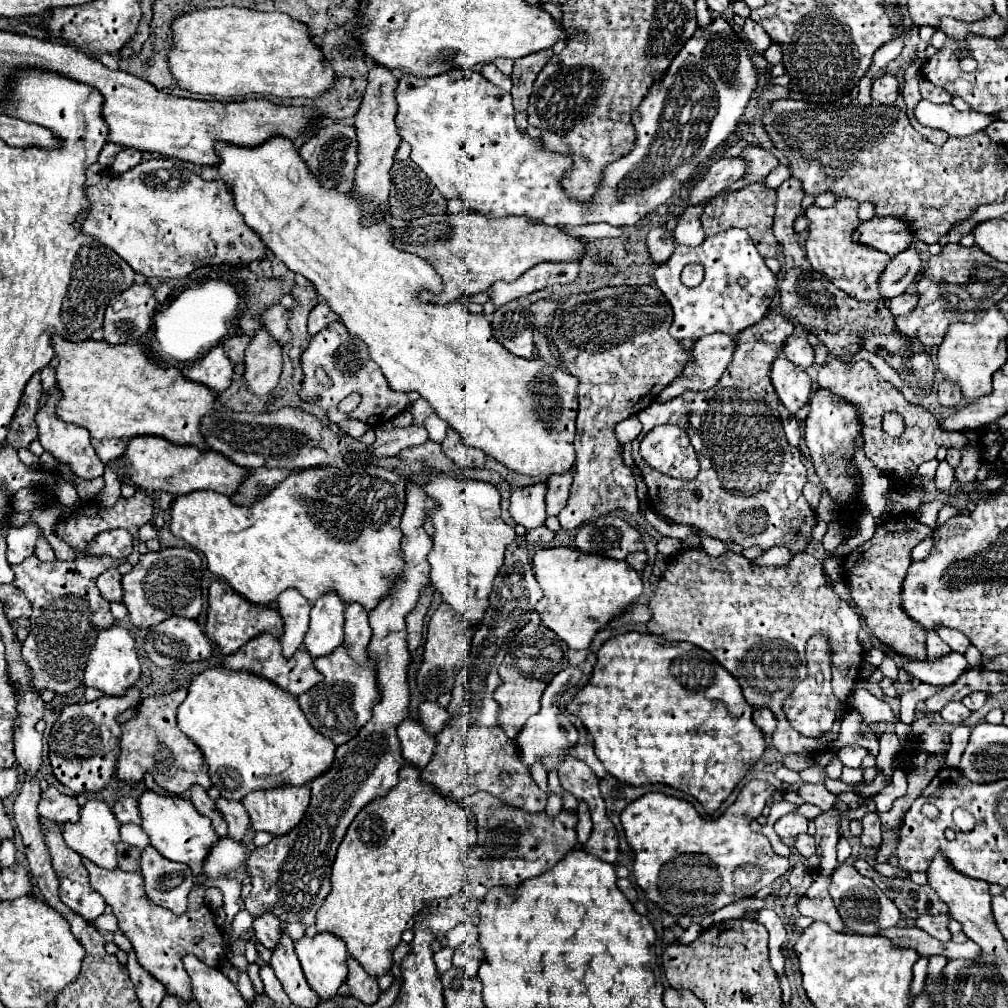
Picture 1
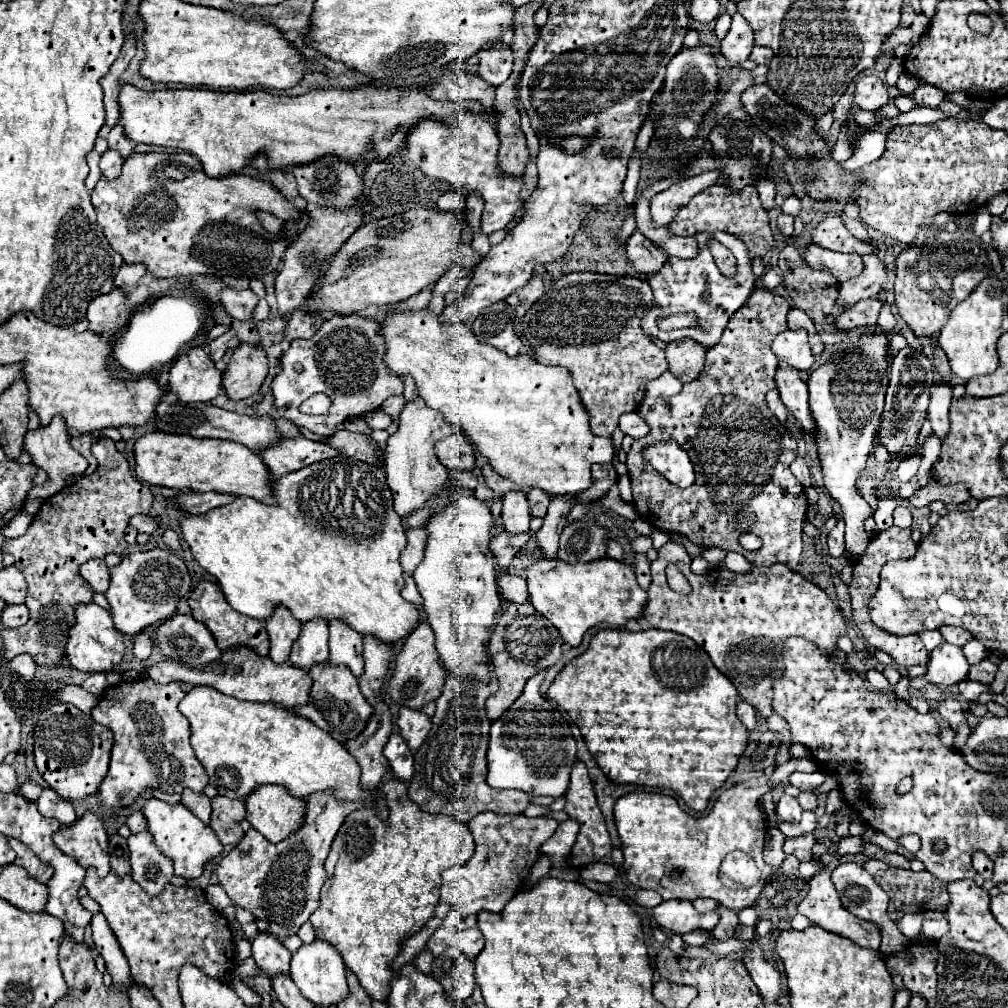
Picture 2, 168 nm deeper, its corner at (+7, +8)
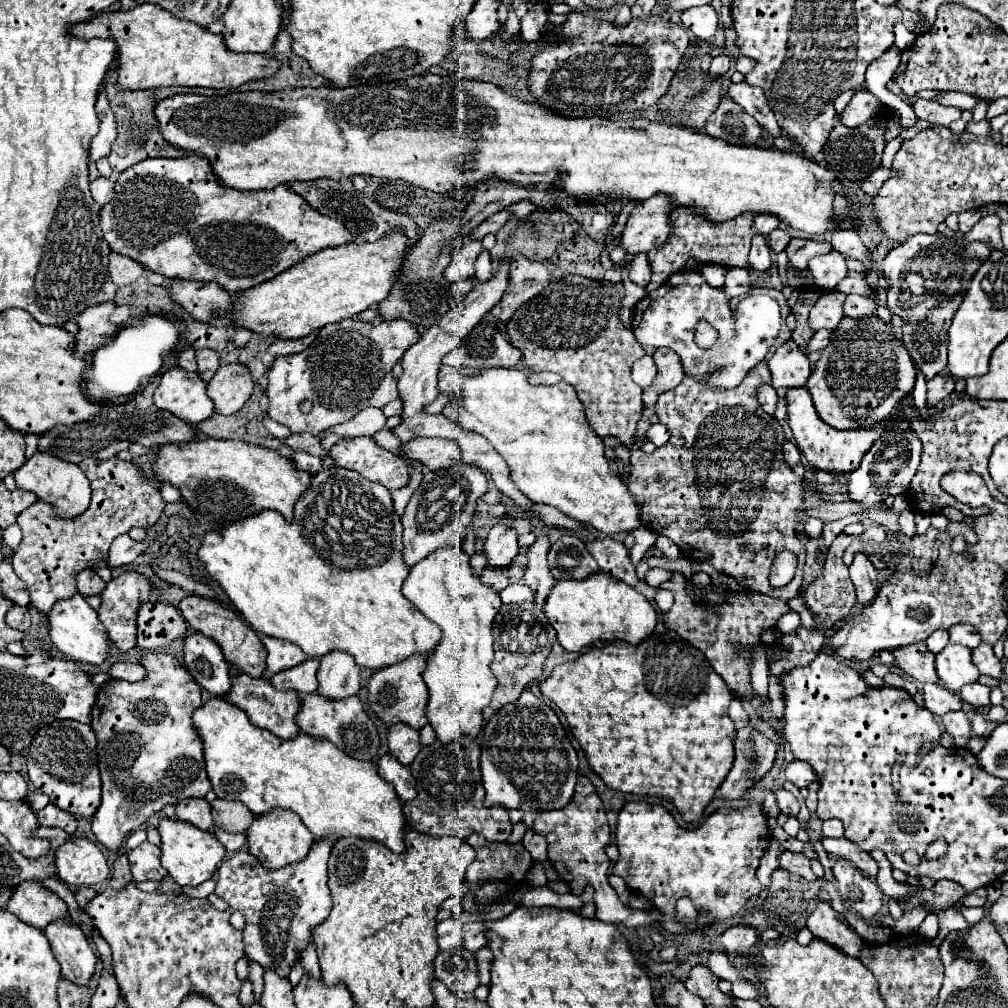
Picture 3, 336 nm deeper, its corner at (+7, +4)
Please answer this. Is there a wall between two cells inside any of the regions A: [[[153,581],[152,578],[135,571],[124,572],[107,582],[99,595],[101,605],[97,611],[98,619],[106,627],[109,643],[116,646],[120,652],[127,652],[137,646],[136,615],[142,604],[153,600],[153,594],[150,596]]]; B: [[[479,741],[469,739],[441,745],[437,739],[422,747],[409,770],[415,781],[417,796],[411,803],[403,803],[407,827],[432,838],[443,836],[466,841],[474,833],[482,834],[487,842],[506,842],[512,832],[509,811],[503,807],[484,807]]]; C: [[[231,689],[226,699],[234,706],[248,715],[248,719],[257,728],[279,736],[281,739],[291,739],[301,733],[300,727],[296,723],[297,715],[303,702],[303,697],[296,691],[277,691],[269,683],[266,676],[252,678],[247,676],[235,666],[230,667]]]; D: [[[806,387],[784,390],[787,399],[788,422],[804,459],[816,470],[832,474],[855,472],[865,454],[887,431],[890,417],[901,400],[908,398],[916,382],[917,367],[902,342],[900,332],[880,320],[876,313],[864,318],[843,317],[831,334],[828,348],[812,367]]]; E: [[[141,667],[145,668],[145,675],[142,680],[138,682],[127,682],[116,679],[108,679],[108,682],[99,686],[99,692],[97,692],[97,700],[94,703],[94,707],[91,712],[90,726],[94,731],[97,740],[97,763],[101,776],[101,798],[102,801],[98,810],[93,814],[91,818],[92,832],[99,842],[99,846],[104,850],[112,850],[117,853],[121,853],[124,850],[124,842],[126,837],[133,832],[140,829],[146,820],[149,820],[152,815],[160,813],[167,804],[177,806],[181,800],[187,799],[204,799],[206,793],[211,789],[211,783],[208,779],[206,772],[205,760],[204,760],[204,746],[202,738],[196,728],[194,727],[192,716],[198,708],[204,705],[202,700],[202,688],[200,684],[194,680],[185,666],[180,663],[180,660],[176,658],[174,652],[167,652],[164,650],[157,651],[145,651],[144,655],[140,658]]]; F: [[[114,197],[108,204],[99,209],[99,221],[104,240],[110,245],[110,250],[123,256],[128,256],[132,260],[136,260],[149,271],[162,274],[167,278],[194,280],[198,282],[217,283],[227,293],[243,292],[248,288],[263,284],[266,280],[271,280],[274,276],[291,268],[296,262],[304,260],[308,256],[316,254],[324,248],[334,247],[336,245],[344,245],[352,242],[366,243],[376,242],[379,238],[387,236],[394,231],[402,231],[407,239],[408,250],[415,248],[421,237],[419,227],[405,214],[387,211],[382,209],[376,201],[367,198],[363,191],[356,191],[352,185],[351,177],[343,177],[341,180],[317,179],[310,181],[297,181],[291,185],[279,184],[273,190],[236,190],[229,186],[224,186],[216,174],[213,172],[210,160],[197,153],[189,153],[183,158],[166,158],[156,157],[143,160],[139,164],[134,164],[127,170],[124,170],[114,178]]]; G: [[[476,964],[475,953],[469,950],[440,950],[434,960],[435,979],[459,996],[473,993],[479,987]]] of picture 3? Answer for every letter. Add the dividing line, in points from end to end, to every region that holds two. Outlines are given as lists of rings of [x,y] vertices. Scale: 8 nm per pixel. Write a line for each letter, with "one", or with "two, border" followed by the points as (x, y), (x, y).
A: one
B: one
C: one
D: two, border (806, 386), (817, 415), (825, 423), (838, 429), (863, 427), (877, 420), (887, 419)
E: one
F: two, border (290, 185), (292, 190), (299, 193), (315, 209), (335, 217), (355, 240)
G: one

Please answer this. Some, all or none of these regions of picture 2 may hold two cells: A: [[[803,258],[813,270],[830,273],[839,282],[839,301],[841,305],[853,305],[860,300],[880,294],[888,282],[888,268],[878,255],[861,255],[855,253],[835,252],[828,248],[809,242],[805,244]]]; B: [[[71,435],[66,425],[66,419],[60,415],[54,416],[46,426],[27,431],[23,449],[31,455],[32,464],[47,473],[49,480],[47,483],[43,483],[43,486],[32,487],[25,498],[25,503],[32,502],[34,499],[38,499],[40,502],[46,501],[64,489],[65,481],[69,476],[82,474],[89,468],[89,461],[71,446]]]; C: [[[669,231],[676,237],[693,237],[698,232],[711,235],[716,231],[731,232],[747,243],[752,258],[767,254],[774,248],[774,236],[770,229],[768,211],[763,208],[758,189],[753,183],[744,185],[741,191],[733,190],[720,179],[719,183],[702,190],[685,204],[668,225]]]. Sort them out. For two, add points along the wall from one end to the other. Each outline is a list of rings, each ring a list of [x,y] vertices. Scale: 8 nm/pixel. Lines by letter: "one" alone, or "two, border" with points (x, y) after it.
A: two, border (862, 255), (863, 267), (861, 272), (839, 283)
B: one
C: one

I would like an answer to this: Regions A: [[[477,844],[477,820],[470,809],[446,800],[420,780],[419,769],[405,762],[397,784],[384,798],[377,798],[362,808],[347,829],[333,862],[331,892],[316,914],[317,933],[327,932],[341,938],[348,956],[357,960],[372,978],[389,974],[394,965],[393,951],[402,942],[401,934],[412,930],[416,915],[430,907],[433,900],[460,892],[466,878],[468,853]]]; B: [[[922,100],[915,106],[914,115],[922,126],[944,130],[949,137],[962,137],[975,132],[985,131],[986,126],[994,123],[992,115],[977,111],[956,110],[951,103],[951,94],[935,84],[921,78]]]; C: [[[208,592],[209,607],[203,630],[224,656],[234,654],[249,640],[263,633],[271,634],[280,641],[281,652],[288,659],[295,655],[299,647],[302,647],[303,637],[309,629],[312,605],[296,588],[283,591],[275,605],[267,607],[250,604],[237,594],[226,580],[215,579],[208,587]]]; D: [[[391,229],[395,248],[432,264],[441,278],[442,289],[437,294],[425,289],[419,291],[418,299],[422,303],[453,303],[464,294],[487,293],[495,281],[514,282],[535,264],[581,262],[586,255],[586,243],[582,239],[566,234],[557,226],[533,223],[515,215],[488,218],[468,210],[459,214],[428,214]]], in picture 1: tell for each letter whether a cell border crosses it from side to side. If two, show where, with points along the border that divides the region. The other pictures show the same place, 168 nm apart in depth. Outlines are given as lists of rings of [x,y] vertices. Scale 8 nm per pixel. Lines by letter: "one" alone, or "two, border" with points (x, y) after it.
A: one
B: two, border (923, 99), (934, 103), (949, 103)
C: two, border (275, 605), (283, 622), (283, 632), (279, 640)
D: one

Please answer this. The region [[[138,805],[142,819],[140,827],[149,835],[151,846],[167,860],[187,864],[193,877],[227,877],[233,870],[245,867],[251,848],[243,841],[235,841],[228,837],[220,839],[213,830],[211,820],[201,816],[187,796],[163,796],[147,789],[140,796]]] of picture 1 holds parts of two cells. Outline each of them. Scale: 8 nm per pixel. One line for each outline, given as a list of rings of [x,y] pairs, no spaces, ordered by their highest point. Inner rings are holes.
[[[147,789],[140,796],[138,805],[142,819],[140,827],[149,835],[151,846],[167,860],[187,864],[193,877],[203,878],[206,856],[209,856],[215,843],[220,840],[220,836],[213,830],[211,820],[201,816],[187,796],[163,796]]]
[[[228,837],[218,840],[204,861],[203,878],[227,877],[233,870],[243,869],[250,851],[243,841]]]

